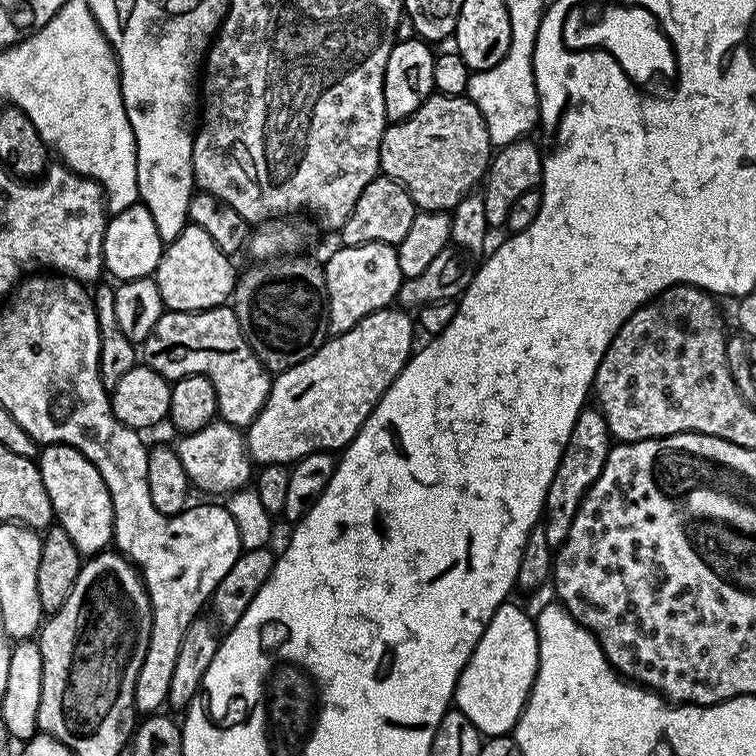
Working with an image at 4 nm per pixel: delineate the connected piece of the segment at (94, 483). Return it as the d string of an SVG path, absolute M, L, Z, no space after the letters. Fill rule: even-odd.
M53 442L39 449L38 463L42 486L46 486L46 494L50 494L55 523L66 530L66 534L70 534L70 542L78 546L81 557L91 558L105 551L113 543L114 510L110 502L110 490L102 474L98 474L94 462L90 462L90 458L69 444Z

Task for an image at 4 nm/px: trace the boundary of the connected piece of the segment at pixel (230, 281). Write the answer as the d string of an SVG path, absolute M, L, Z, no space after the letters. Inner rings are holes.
M187 224L178 234L170 241L167 241L164 257L158 262L154 279L158 286L158 291L162 294L162 302L165 309L169 312L201 312L207 308L218 308L229 303L230 297L236 288L238 277L237 270L232 269L233 261L222 250L218 250L218 245L202 226Z

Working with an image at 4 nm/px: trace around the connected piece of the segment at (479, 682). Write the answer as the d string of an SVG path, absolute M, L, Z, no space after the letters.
M505 602L498 606L456 683L455 707L466 714L470 722L474 722L484 738L507 736L515 729L532 692L538 670L535 619L512 603Z

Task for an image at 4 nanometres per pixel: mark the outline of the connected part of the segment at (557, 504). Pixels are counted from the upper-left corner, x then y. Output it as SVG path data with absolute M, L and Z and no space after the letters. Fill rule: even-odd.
M586 406L578 414L574 422L574 430L570 430L570 438L566 438L566 450L562 450L562 458L558 470L554 470L554 478L550 482L550 490L544 499L542 523L546 530L546 542L553 550L570 534L570 526L574 516L578 514L578 506L584 496L594 486L598 474L602 474L602 466L606 466L606 458L613 446L612 435L606 426L606 418L599 407Z

